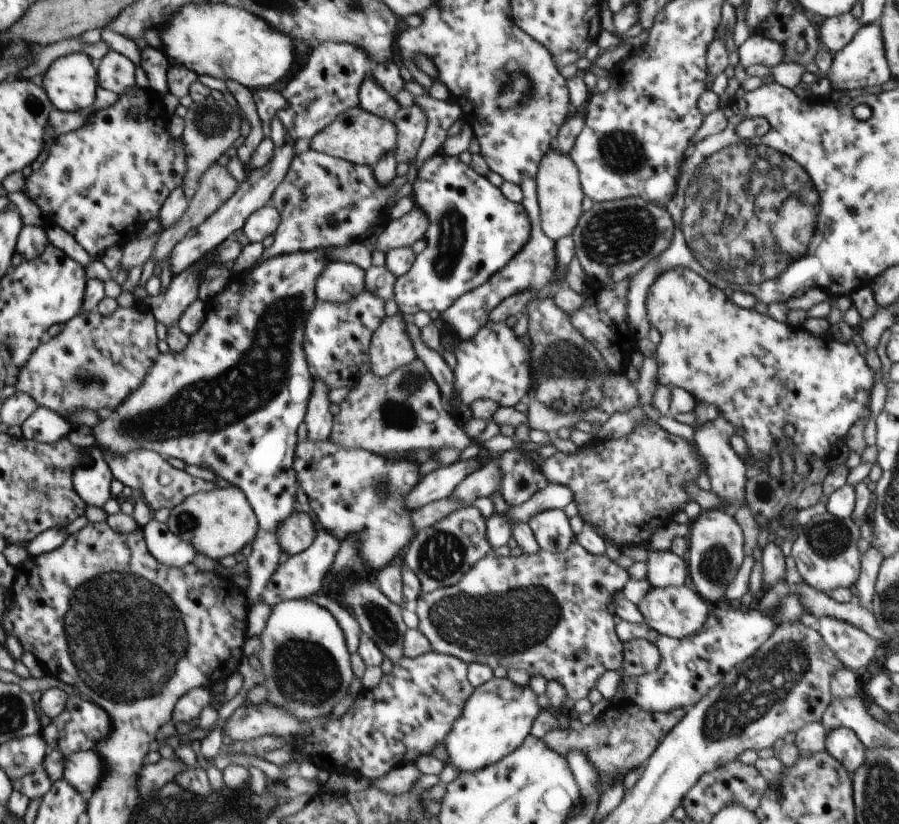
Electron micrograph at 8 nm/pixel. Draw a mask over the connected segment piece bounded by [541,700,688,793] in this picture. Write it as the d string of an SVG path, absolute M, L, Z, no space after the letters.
M623 700L617 704L610 704L596 721L585 725L580 732L577 730L552 730L544 738L544 744L566 757L570 750L582 750L588 754L588 760L596 766L598 780L602 786L602 793L618 778L623 778L629 771L641 768L646 760L654 754L658 744L664 736L684 718L688 708L676 708L670 712L646 712L631 701Z

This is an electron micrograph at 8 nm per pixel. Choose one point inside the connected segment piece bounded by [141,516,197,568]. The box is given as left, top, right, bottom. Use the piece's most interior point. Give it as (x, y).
(168, 549)

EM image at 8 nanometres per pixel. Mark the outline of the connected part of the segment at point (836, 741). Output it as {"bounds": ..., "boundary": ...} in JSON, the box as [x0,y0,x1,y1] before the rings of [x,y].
{"bounds":[825,727,866,776],"boundary":[[[838,727],[828,731],[825,748],[851,776],[864,765],[864,760],[866,760],[864,744],[858,739],[854,730],[847,727]]]}

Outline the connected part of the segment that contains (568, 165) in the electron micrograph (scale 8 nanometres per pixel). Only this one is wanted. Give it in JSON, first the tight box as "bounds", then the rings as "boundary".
{"bounds":[537,144,584,243],"boundary":[[[555,144],[542,158],[537,173],[537,200],[540,208],[540,226],[548,238],[556,243],[560,238],[572,235],[578,220],[582,217],[584,194],[580,187],[578,168],[568,154],[556,150]]]}

